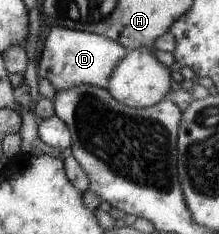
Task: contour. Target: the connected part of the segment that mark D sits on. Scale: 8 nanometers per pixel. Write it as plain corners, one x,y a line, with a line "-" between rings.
54,25
48,35
38,59
37,77
50,82
55,91
64,91
76,85
86,84
106,89
106,81
113,72
114,65
128,53
125,46
110,38
90,32
66,29

